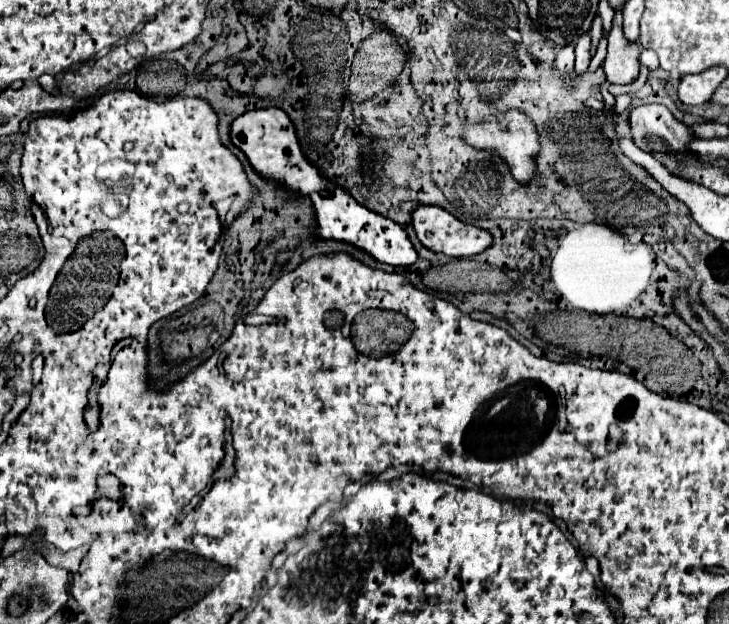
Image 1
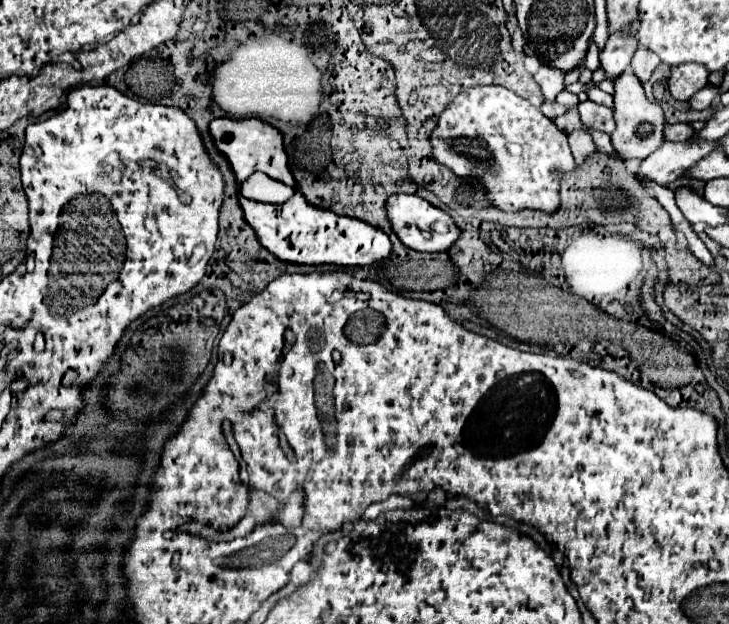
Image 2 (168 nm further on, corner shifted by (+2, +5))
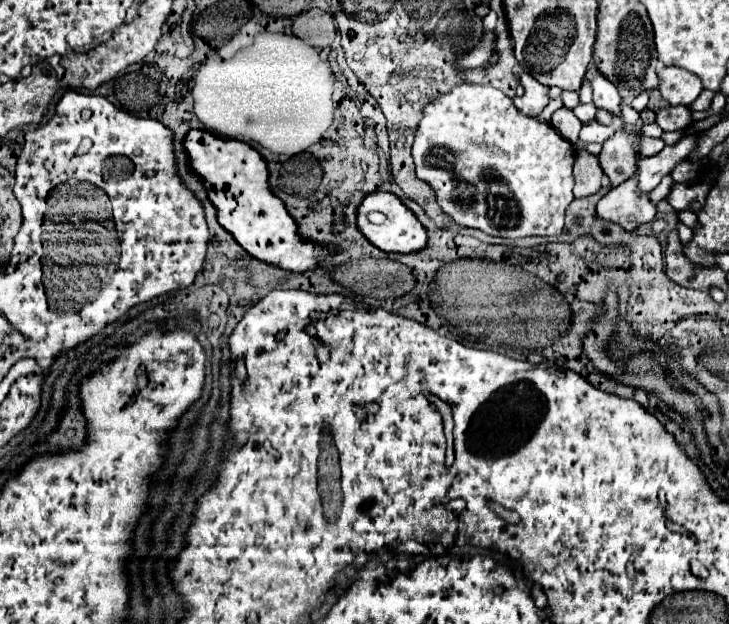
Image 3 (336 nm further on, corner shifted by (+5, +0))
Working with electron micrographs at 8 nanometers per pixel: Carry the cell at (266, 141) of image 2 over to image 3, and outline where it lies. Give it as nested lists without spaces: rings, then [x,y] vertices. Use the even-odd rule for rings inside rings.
[[[190,130],[184,136],[184,150],[188,154],[190,170],[200,176],[208,188],[208,200],[216,208],[218,224],[222,224],[252,258],[276,264],[290,272],[306,272],[334,252],[332,246],[304,242],[298,236],[294,218],[286,212],[282,200],[268,188],[266,162],[254,148],[240,140],[218,138],[206,130]]]

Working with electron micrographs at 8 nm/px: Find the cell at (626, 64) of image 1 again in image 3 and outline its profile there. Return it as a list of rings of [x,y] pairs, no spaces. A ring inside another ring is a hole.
[[[622,126],[610,140],[602,144],[602,150],[598,154],[598,162],[604,170],[604,174],[610,178],[612,186],[622,184],[636,172],[636,146],[640,136],[628,128]]]

